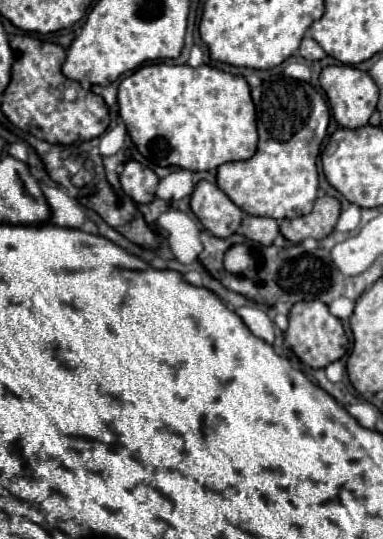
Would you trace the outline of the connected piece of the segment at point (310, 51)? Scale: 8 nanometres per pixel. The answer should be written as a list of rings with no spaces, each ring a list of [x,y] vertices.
[[[305,36],[305,38],[303,38],[303,42],[301,42],[301,46],[299,46],[299,54],[301,54],[305,60],[309,60],[309,62],[315,62],[315,60],[325,58],[323,48],[321,48],[311,36]]]

